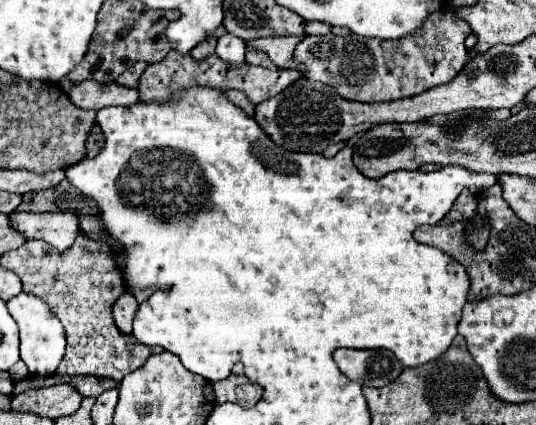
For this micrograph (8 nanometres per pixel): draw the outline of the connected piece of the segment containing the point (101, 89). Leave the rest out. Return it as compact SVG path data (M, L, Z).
M85 80L71 88L71 100L75 106L85 110L101 110L107 106L129 106L139 102L139 94L133 88L123 88L115 82L99 84Z

